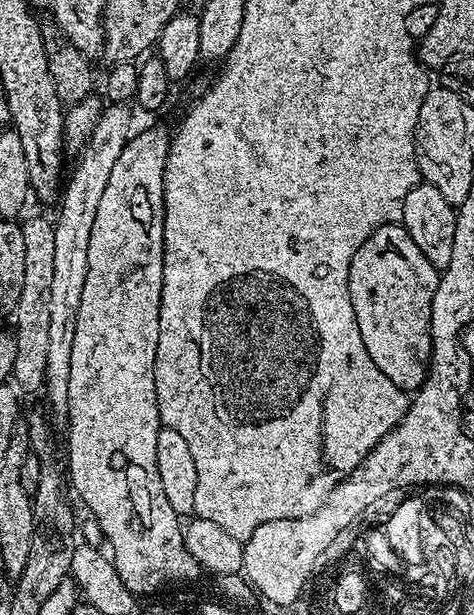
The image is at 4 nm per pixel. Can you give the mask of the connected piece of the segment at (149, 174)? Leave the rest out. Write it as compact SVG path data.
M146 127L142 132L131 134L129 141L124 145L124 149L120 153L120 157L116 157L116 165L112 165L112 174L108 177L108 185L104 189L104 194L100 196L100 205L96 209L96 221L92 221L92 237L88 240L88 277L84 277L84 291L80 293L80 311L76 317L76 337L72 340L72 377L68 381L68 432L70 431L70 475L68 471L68 479L74 482L74 491L82 498L82 503L98 518L98 527L102 530L104 538L110 542L112 552L112 560L115 565L116 573L120 575L121 581L131 591L135 597L141 595L150 595L153 591L158 591L161 587L166 587L169 583L186 583L189 579L194 579L200 575L198 563L193 559L188 549L183 547L183 524L180 522L180 516L172 509L172 505L168 505L168 497L164 497L164 489L160 489L160 475L156 469L156 437L158 436L158 428L160 420L158 417L158 402L156 401L156 385L154 384L154 362L156 361L156 341L160 337L160 293L162 292L162 274L164 273L164 257L162 250L164 249L164 165L168 157L168 149L172 135L168 130L162 127Z

